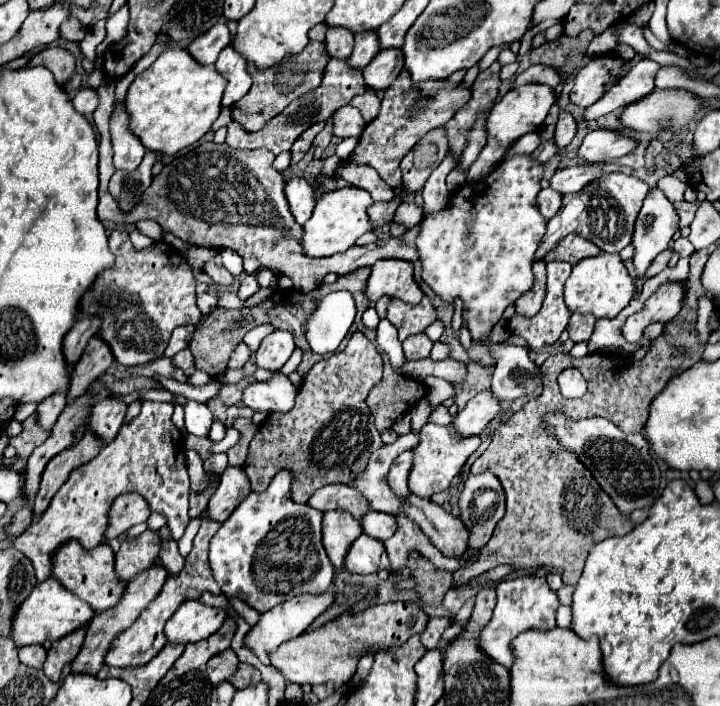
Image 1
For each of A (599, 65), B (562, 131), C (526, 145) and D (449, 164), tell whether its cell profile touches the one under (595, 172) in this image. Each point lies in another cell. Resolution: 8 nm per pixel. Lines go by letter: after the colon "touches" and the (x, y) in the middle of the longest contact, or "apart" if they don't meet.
A: apart
B: apart
C: apart
D: apart

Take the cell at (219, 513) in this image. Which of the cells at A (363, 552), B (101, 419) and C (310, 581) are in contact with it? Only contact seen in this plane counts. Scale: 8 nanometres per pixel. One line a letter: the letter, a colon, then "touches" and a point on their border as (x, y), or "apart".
A: apart
B: apart
C: touches (235, 507)

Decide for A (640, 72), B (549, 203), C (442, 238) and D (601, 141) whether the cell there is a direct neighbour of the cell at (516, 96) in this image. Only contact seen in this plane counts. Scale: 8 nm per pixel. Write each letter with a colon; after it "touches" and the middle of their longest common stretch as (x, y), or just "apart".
A: apart
B: apart
C: touches (488, 174)
D: apart

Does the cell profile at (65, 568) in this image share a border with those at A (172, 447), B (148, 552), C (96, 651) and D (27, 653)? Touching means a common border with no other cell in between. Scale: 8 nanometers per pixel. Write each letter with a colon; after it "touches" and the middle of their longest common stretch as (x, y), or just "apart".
A: touches (65, 543)
B: touches (115, 570)
C: touches (117, 603)
D: apart

